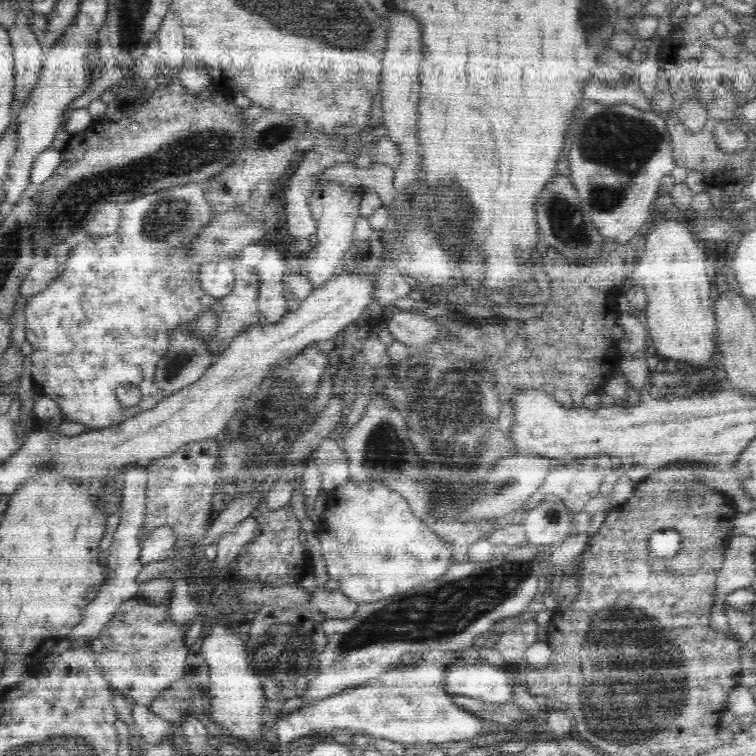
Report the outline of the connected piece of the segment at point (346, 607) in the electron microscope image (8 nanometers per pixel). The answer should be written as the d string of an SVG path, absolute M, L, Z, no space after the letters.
M316 590L312 592L307 605L312 611L324 612L328 619L349 619L358 608L358 603L350 600L342 592Z

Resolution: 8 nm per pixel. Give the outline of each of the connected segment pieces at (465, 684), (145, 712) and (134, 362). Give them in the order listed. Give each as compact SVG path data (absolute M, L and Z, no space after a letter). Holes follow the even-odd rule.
M451 659L446 661L446 664L450 666L448 672L444 674L443 686L446 686L446 692L452 695L456 699L460 698L472 698L480 699L485 704L506 704L514 698L514 688L512 687L515 682L513 674L508 674L503 667L497 667L494 665L480 664L478 668L476 666L466 666L466 664L456 664Z
M136 702L132 714L136 726L140 728L140 737L150 745L164 742L164 739L173 735L173 730L176 728L170 721L154 714L148 705Z
M200 182L174 186L169 189L162 189L150 194L145 194L128 202L121 203L120 207L120 228L108 236L92 236L86 234L84 240L71 249L68 260L62 265L61 274L50 283L50 286L48 286L46 290L42 290L42 292L38 292L38 294L29 298L24 307L24 314L26 317L25 340L30 342L30 346L33 348L33 352L29 357L33 364L32 380L35 390L38 393L49 396L56 402L61 410L61 420L83 424L88 431L103 429L124 422L125 420L128 420L128 418L132 418L133 416L136 416L136 414L144 412L144 410L154 408L158 402L162 400L163 394L153 381L157 362L169 349L170 337L173 330L181 329L182 327L191 327L193 325L193 320L202 311L212 309L212 311L218 315L218 328L216 328L216 333L212 338L209 338L209 336L200 336L202 339L206 339L206 342L210 344L210 351L214 351L216 354L220 354L232 342L232 339L241 333L241 331L245 331L252 325L263 322L257 303L260 286L254 284L254 282L258 282L258 276L256 276L256 274L248 272L248 269L242 267L240 262L236 260L234 262L234 269L236 269L234 290L232 290L228 296L214 298L213 296L206 294L206 291L201 287L201 282L198 280L198 270L201 265L192 260L188 260L188 249L191 242L206 228L206 226L209 225L209 222L214 218L214 215L216 215L213 208L206 200L205 190ZM120 382L122 382L122 384L134 384L134 386L140 389L141 401L135 407L125 409L122 407L120 401L116 399L114 390L120 386Z

